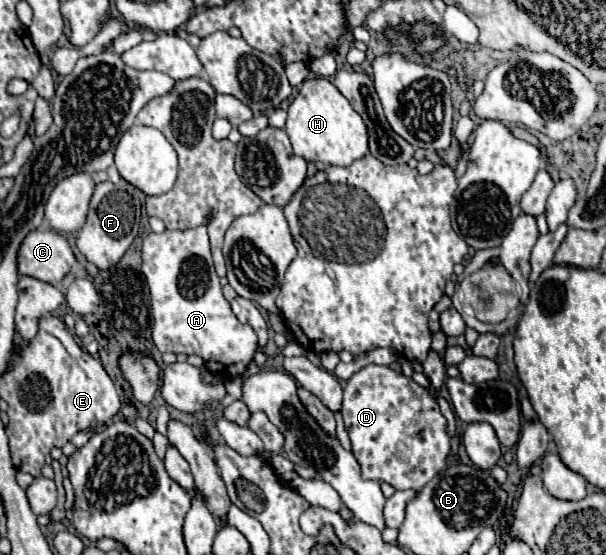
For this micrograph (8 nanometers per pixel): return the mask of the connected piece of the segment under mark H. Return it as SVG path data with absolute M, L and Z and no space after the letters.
M306 79L288 107L286 129L292 149L306 161L348 167L368 153L368 129L350 101L328 79Z

